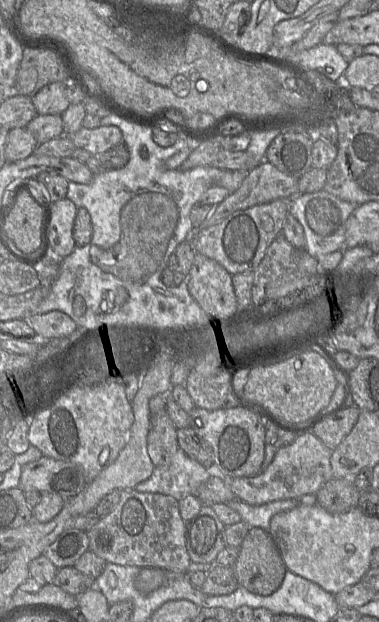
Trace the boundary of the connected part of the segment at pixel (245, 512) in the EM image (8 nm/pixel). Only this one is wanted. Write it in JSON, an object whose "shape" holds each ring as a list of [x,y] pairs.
{"shape":[[[234,499],[225,504],[235,510],[241,516],[242,521],[250,527],[259,527],[269,532],[271,518],[277,513],[296,508],[299,505],[299,500],[285,499],[254,506]]]}

